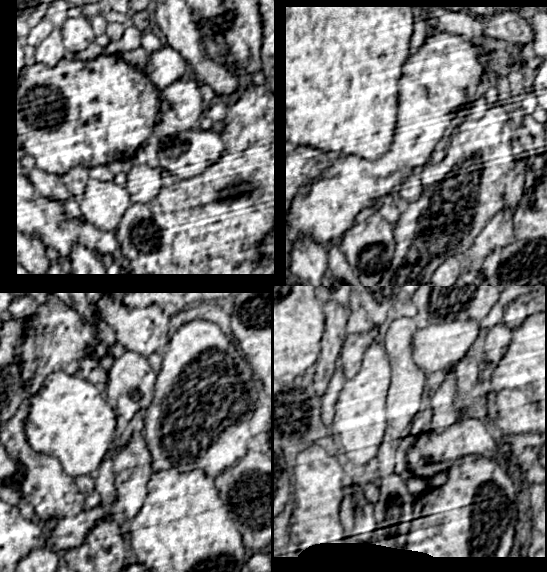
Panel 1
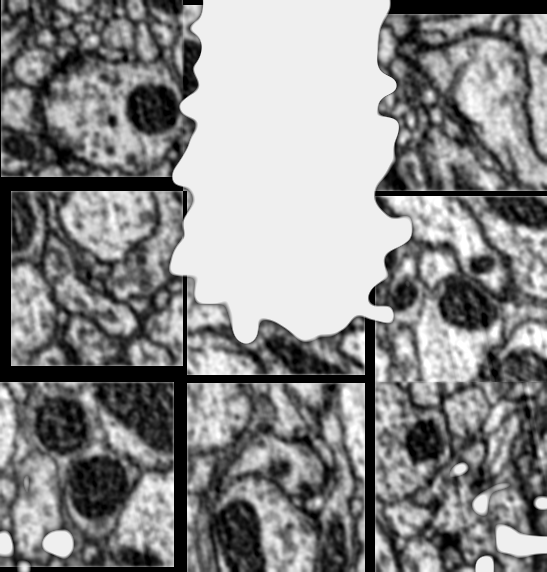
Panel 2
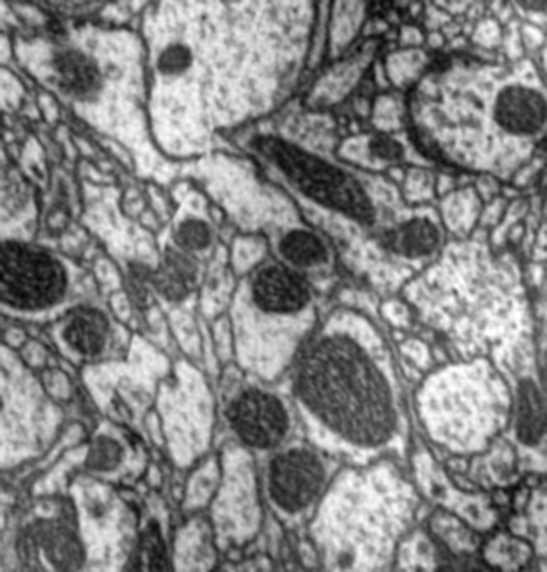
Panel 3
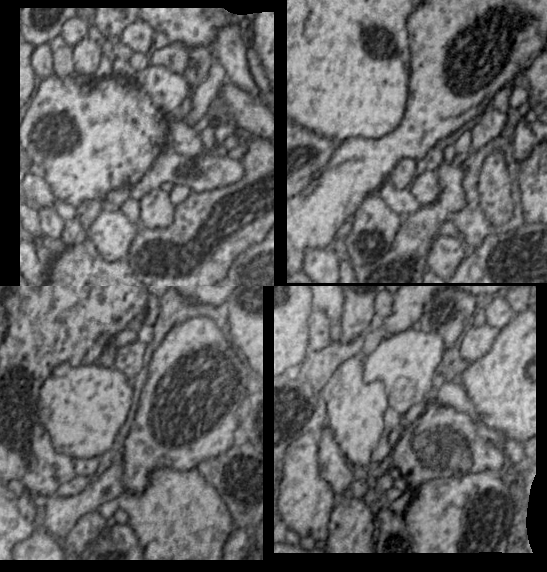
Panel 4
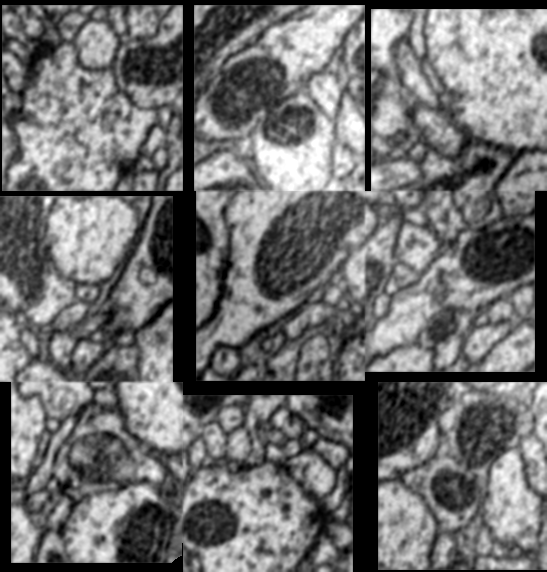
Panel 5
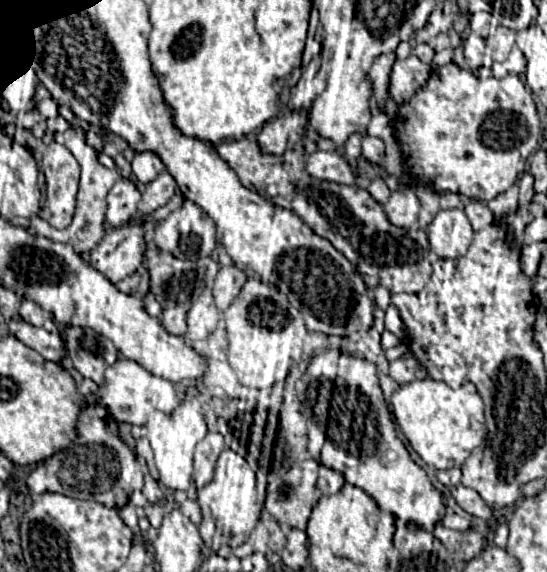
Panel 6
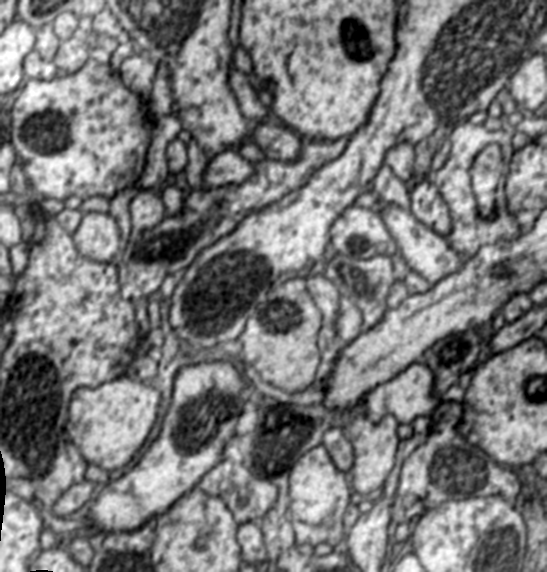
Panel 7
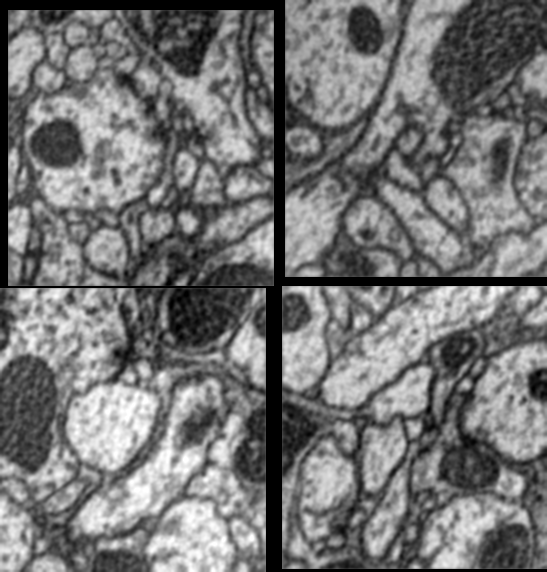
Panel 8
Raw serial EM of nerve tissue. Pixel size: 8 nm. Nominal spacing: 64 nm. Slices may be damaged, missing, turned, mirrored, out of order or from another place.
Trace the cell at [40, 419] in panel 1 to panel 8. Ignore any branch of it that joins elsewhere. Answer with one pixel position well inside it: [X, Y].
[104, 428]

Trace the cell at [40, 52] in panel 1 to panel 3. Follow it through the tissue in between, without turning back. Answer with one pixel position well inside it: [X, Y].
[514, 48]

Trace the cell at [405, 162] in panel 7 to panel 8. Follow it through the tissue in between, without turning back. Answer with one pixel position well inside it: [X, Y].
[407, 144]

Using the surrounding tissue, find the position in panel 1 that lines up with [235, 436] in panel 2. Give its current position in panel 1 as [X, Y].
[495, 420]

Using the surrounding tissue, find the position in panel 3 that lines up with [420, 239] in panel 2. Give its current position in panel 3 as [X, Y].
[234, 221]

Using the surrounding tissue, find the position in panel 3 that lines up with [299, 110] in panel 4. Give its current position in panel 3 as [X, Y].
[266, 99]

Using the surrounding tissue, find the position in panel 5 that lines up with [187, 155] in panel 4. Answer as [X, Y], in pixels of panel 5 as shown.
[339, 542]

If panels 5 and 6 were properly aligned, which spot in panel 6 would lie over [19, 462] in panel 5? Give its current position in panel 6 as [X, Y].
[173, 471]

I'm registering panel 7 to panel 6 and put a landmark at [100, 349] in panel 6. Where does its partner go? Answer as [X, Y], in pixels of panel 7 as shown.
[446, 349]

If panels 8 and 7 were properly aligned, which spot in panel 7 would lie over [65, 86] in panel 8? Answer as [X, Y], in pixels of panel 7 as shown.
[57, 77]

